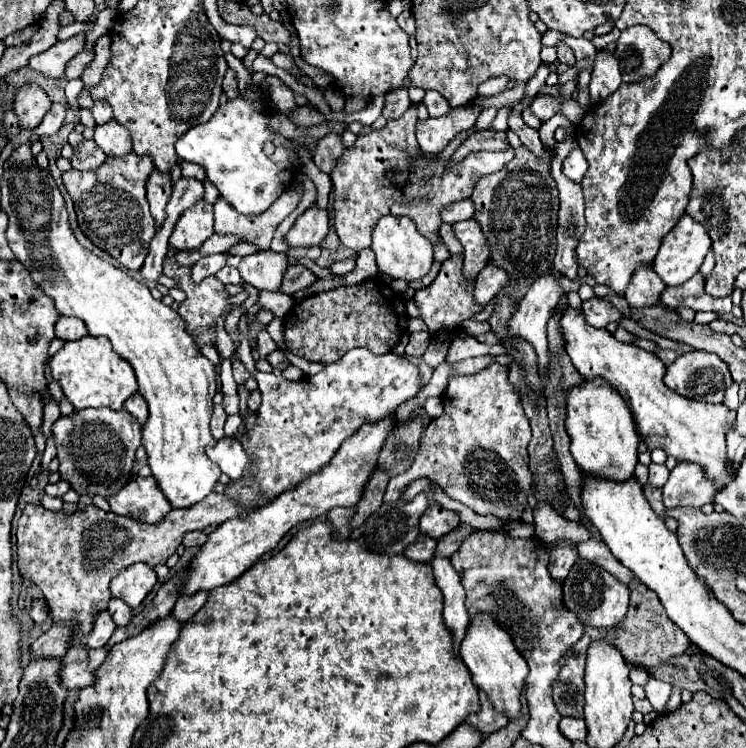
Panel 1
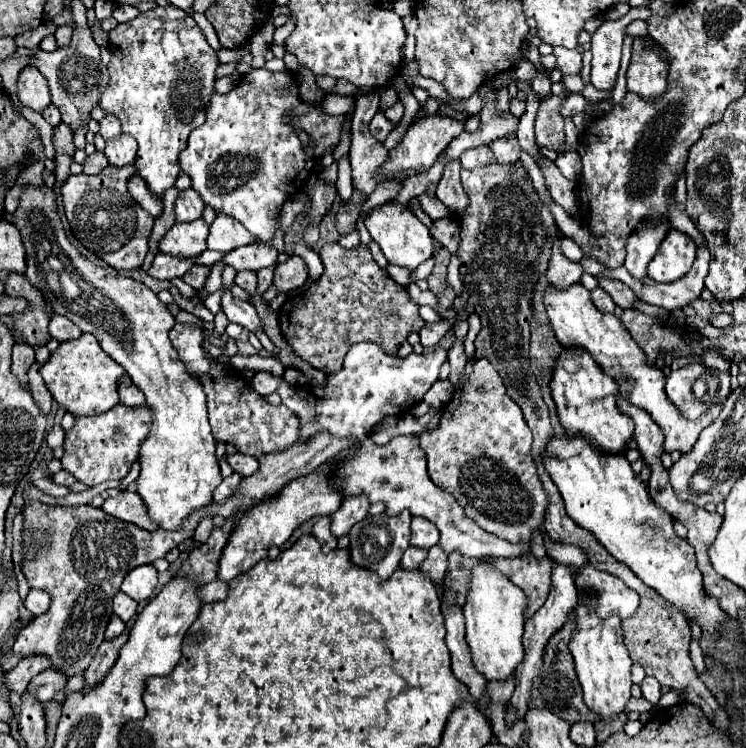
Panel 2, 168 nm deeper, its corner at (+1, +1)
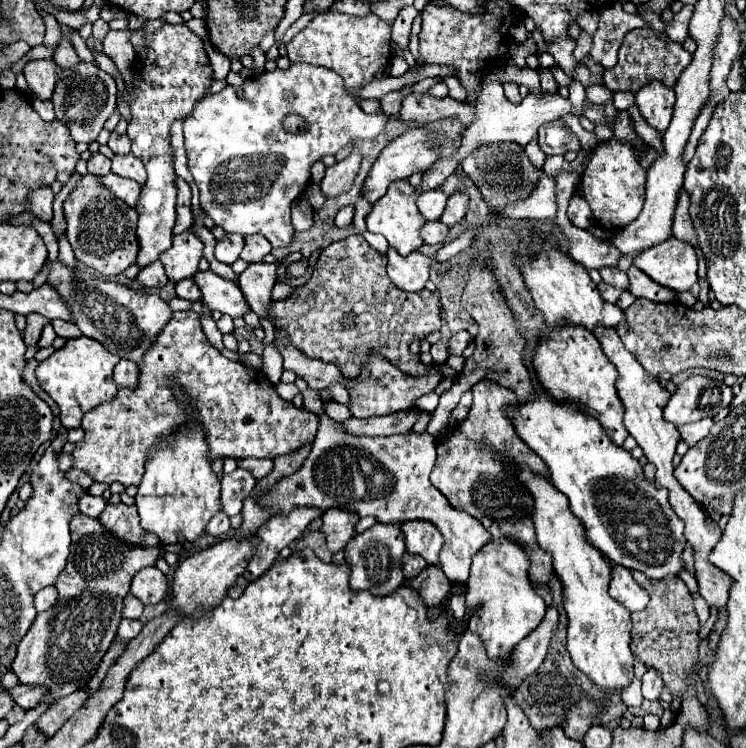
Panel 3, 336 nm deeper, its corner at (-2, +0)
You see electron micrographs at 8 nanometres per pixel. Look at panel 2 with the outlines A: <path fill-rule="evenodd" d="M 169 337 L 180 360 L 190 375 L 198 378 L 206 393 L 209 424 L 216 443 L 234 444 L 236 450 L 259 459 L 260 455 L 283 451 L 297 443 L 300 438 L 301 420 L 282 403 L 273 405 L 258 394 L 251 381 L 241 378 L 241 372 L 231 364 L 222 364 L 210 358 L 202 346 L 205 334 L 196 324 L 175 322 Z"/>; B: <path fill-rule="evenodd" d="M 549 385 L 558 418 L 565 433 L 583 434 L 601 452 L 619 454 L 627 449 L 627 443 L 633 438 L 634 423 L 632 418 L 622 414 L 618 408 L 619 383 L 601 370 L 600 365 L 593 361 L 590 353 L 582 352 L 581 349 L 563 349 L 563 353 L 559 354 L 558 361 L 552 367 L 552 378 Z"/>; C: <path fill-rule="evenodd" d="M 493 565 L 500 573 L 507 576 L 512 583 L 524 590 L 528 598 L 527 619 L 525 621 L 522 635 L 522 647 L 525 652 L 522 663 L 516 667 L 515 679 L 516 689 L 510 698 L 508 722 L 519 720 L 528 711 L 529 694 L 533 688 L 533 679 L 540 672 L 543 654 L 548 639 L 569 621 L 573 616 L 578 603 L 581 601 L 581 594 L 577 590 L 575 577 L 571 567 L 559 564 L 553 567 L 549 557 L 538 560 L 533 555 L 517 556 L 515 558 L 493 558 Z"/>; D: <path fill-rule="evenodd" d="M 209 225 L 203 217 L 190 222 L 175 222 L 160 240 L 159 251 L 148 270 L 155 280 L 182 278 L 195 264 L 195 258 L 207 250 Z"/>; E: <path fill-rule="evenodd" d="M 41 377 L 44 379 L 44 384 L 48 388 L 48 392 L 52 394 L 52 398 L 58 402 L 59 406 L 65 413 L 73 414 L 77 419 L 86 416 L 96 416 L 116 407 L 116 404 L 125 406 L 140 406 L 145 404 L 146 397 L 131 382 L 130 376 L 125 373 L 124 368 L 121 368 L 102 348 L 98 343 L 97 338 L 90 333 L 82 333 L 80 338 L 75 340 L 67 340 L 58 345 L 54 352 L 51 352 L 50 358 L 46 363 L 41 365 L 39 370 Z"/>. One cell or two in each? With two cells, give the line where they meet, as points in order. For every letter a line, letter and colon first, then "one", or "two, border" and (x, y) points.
A: one
B: one
C: two, border (553, 567), (550, 575), (551, 586), (548, 595), (545, 601), (527, 619)
D: two, border (159, 251), (176, 257), (192, 257), (194, 259)
E: two, border (124, 372), (116, 382), (119, 403)

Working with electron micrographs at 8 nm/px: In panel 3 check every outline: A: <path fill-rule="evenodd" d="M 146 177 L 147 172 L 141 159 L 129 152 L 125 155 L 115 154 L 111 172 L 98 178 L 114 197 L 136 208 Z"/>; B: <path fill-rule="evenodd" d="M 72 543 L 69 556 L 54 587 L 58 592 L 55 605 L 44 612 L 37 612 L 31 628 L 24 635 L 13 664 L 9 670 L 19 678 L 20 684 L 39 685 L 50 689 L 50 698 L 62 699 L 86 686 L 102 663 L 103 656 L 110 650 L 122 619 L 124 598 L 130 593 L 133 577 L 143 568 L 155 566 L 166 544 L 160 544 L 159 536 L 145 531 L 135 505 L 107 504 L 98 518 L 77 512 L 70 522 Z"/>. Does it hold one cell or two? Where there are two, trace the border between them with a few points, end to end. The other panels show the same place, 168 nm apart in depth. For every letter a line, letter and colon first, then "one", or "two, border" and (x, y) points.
A: two, border (111, 172), (132, 178), (141, 185)
B: two, border (98, 518), (108, 530), (130, 544), (160, 544)

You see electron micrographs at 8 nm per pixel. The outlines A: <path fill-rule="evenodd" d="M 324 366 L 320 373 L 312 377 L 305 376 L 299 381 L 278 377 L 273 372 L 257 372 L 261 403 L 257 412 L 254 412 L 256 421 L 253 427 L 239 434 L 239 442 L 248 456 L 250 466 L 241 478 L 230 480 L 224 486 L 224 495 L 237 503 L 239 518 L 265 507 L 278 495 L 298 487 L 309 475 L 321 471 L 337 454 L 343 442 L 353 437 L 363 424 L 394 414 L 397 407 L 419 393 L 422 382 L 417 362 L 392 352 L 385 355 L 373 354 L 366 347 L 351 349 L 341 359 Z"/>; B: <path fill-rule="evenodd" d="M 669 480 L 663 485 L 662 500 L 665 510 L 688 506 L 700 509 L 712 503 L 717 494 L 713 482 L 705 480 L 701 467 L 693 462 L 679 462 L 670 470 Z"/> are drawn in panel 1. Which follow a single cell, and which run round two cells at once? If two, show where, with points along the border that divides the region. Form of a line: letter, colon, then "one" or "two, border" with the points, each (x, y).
A: one
B: one

